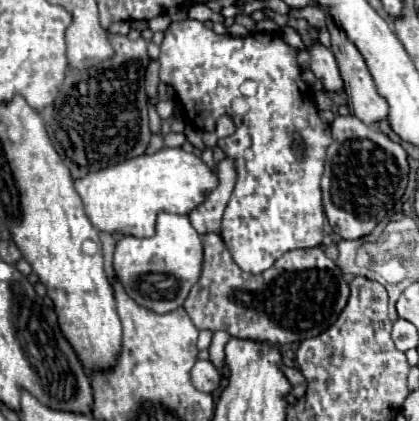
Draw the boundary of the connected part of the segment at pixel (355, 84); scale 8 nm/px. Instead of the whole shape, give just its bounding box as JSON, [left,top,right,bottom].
[327,16,389,126]

